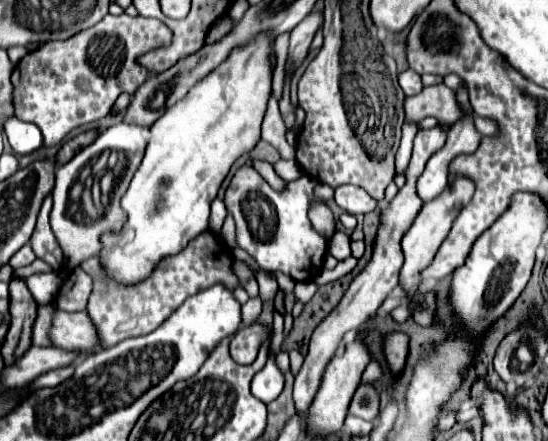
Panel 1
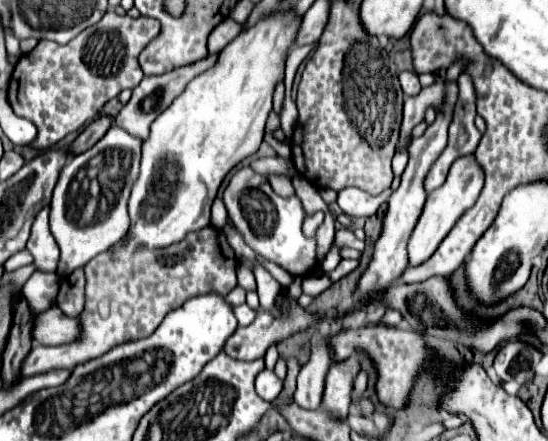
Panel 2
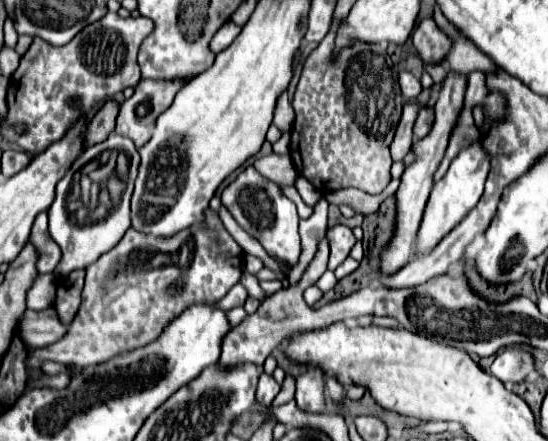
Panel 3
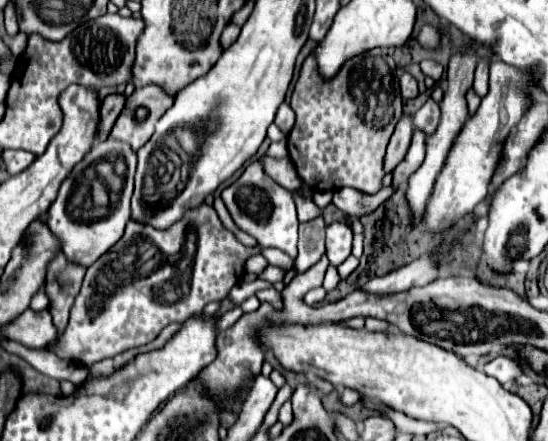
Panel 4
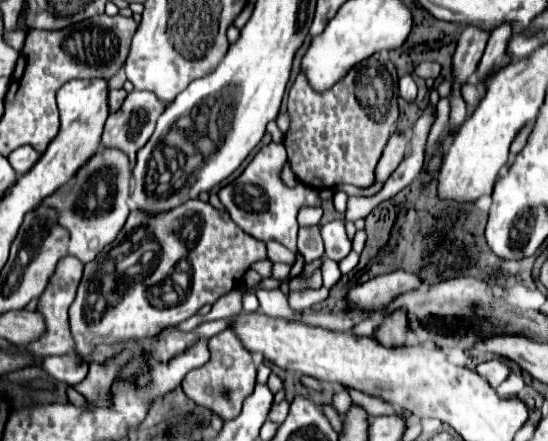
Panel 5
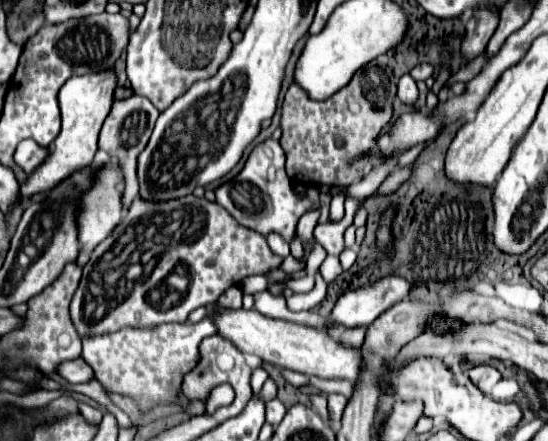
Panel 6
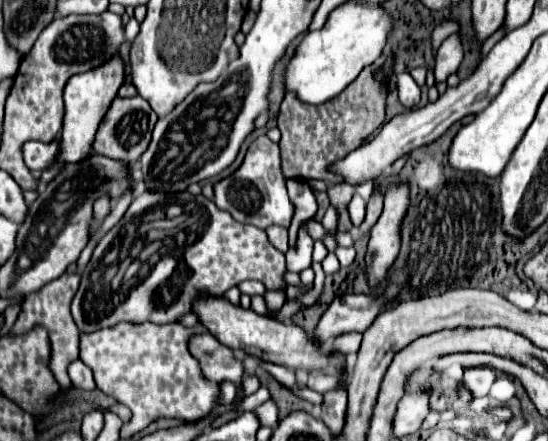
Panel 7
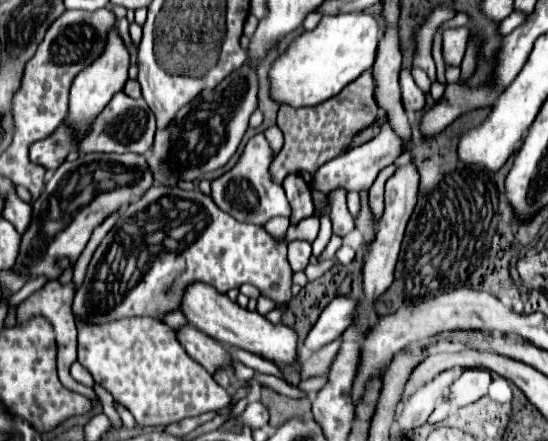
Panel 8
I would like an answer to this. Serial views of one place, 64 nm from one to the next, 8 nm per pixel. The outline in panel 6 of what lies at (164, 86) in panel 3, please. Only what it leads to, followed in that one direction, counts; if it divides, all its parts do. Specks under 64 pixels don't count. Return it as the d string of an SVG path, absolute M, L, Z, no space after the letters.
M132 94L130 98L126 100L116 100L104 126L102 126L102 132L100 132L100 140L98 140L98 146L100 150L104 150L112 160L120 160L120 166L124 168L124 181L125 187L123 190L122 203L124 209L127 210L132 204L134 198L138 196L138 180L136 180L136 158L138 154L142 152L142 148L148 144L148 138L154 130L154 122L158 118L158 110L156 106L146 98L146 96L140 96L140 94Z

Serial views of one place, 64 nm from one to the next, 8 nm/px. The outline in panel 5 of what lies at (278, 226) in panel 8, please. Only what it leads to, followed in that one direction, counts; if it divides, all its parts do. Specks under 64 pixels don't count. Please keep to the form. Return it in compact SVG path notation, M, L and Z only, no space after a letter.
M266 244L268 248L268 260L274 264L274 262L284 262L284 264L294 264L296 262L296 256L288 252L288 248L284 248L282 244Z

